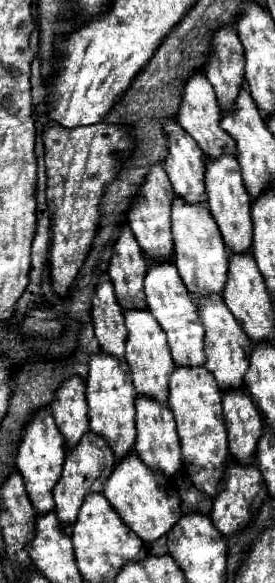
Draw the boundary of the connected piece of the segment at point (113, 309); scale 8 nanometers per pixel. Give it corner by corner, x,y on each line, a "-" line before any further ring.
106,274
100,276
94,298
92,298
92,322
94,334
100,342
100,348
108,354
124,358
126,326
122,316
122,306
114,296
114,286

